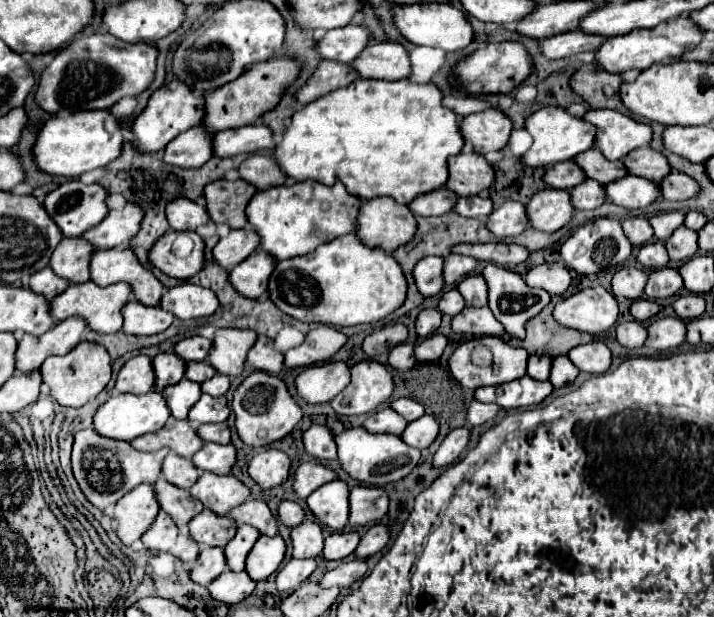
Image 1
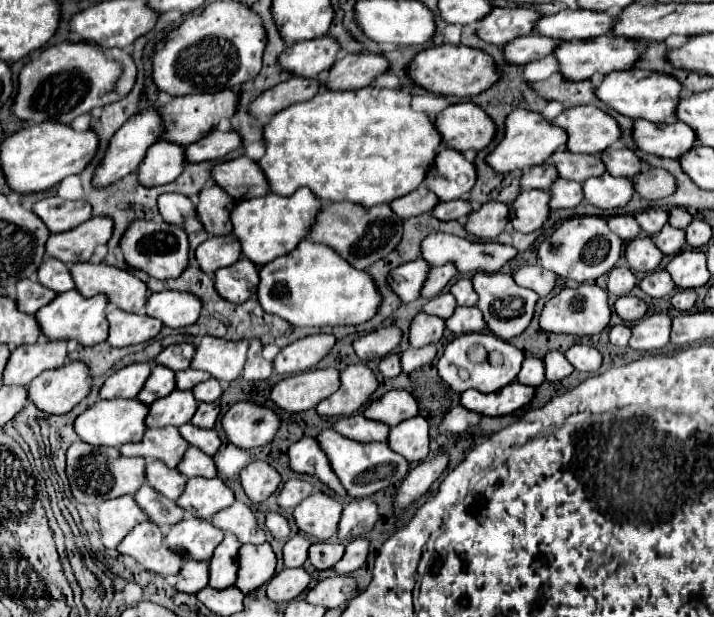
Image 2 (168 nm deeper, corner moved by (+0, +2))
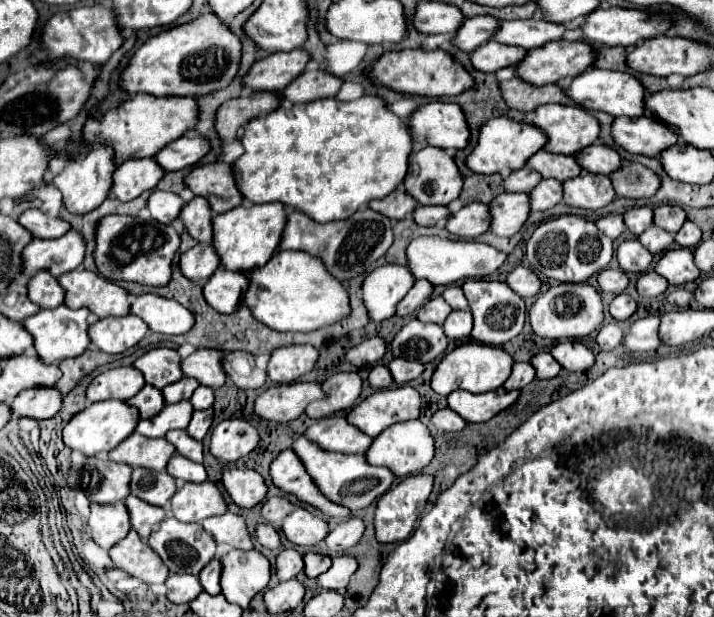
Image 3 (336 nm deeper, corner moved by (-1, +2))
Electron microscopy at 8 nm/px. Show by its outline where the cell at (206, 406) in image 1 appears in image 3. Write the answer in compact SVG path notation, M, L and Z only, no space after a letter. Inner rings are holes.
M213 409L195 411L193 419L191 419L189 427L187 427L187 433L191 433L191 437L195 437L195 439L201 441L201 439L205 439L211 423L213 423Z

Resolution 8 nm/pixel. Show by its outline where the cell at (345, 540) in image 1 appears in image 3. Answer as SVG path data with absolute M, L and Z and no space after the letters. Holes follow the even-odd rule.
M307 553L305 555L305 573L311 579L315 579L323 571L327 571L329 565L331 565L331 557L329 555L321 555L321 553Z

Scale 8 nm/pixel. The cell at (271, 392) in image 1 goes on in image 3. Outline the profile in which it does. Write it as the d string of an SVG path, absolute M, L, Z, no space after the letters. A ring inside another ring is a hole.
M225 419L211 433L211 453L221 461L237 461L259 443L259 431L245 419Z

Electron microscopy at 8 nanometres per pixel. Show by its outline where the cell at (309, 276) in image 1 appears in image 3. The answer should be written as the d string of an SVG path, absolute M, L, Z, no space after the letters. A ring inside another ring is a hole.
M277 251L267 265L249 273L249 289L245 305L257 321L263 321L275 331L315 331L333 325L351 315L349 291L333 277L323 259L305 251Z

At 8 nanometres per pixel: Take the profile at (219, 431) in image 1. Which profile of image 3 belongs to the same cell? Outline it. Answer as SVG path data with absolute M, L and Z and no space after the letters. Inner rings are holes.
M175 429L175 431L167 433L167 441L171 441L175 445L175 449L181 455L185 455L187 459L197 461L197 463L203 463L203 443L197 441L197 439L193 439L187 431Z

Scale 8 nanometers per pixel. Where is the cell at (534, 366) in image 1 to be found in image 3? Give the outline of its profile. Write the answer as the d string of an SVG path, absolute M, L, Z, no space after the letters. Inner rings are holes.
M515 363L511 377L503 383L505 389L523 389L525 385L529 385L535 379L535 367L531 367L531 363Z

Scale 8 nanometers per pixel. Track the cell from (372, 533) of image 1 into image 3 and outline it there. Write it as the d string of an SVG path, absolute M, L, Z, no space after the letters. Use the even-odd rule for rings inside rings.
M337 555L333 559L333 565L317 579L321 589L333 589L343 591L351 579L351 575L357 569L357 559L351 555Z

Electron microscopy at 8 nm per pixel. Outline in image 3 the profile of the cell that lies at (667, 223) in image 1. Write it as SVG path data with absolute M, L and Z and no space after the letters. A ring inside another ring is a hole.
M633 207L625 215L625 225L635 235L641 235L653 225L653 207Z

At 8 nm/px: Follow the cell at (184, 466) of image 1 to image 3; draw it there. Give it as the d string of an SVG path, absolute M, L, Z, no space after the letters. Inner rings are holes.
M143 467L133 469L131 493L141 497L143 501L165 507L175 491L177 491L175 477L171 477L167 471L151 471Z

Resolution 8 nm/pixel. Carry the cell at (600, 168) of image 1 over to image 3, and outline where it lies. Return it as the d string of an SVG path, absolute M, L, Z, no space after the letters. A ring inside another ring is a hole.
M541 149L527 161L527 167L539 171L545 179L553 177L557 181L569 181L573 177L579 177L583 173L583 167L577 163L573 155L557 155Z

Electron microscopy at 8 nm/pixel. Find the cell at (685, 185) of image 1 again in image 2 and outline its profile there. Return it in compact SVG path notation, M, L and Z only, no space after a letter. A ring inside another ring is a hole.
M644 167L634 181L634 191L642 199L662 199L666 195L672 195L676 191L676 179L666 171L666 169L656 169L656 167Z

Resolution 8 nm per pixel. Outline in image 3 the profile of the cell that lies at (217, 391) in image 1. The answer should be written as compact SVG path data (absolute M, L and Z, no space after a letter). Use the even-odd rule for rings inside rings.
M199 385L191 397L191 405L195 409L209 409L213 407L215 403L215 395L213 395L213 389L207 387L207 385Z

